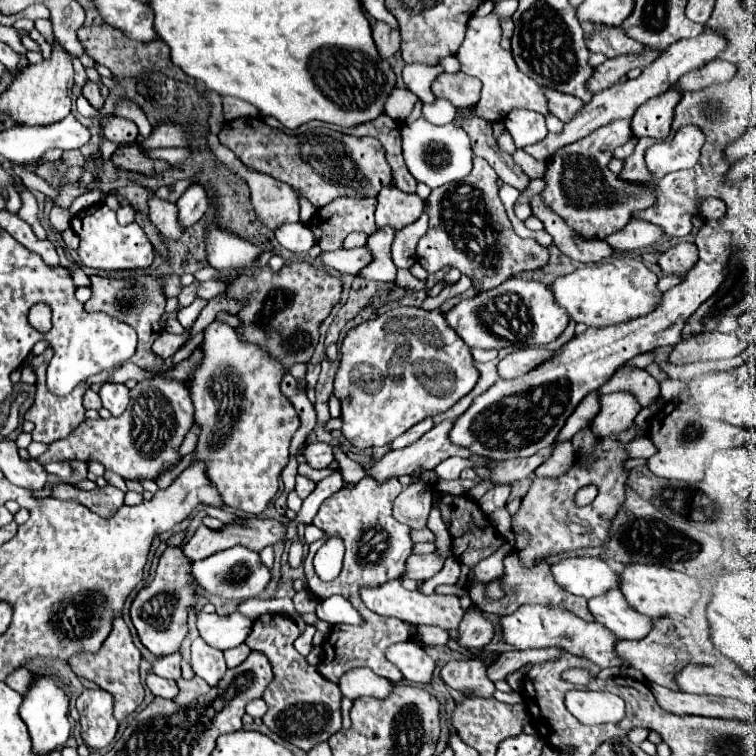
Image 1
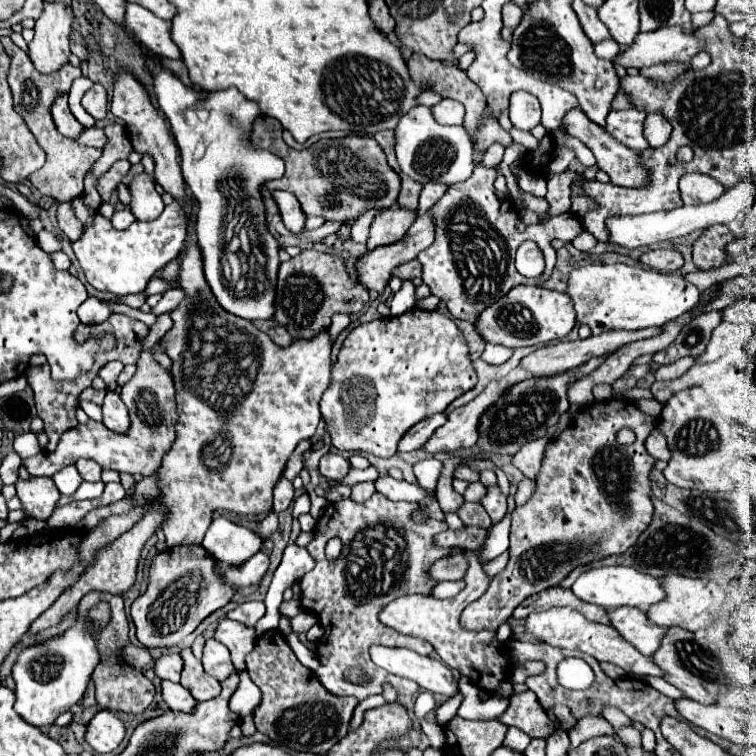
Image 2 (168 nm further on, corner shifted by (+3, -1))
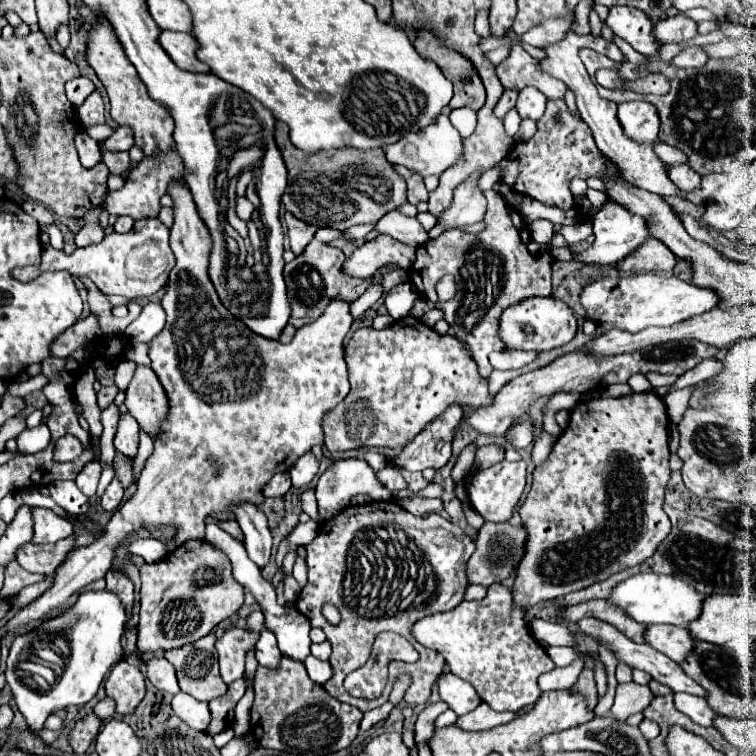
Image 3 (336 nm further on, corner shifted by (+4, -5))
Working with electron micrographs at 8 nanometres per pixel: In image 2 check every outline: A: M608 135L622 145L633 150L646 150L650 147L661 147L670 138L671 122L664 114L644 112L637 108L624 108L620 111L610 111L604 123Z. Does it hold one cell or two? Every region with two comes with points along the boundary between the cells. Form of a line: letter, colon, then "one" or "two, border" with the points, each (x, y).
A: two, border (646, 112), (642, 122), (641, 134), (648, 145)

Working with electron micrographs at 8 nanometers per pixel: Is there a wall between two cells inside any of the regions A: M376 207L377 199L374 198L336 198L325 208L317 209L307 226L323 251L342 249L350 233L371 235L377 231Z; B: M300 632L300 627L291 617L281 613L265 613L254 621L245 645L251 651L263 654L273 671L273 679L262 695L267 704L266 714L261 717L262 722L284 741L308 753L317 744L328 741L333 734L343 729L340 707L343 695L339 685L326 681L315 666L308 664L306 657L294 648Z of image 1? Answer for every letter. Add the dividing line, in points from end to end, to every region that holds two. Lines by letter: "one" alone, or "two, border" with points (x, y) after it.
A: one
B: one

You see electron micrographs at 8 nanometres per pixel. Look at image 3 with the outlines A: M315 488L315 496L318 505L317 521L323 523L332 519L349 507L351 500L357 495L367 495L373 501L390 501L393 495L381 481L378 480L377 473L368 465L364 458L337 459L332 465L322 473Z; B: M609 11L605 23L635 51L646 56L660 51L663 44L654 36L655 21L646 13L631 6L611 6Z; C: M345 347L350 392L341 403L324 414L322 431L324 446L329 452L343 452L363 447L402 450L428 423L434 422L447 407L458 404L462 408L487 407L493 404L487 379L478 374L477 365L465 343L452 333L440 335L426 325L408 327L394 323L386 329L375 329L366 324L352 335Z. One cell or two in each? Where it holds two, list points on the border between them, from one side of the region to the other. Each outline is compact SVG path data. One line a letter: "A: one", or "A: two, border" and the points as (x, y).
A: one
B: one
C: one

